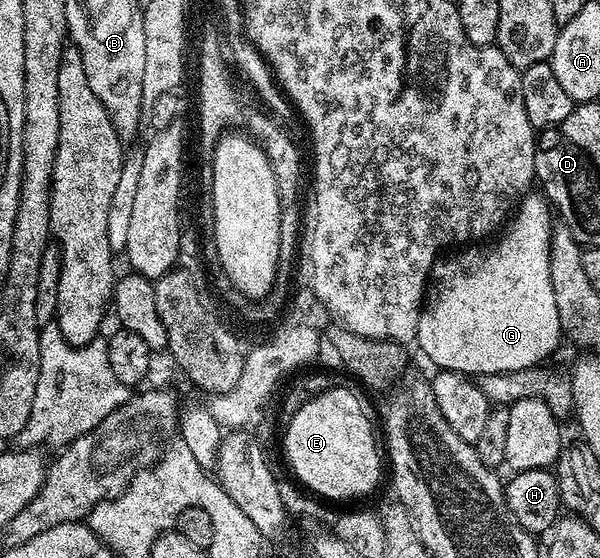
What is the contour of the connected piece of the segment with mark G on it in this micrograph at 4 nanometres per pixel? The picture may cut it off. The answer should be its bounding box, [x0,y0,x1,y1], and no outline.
[415,193,563,377]

